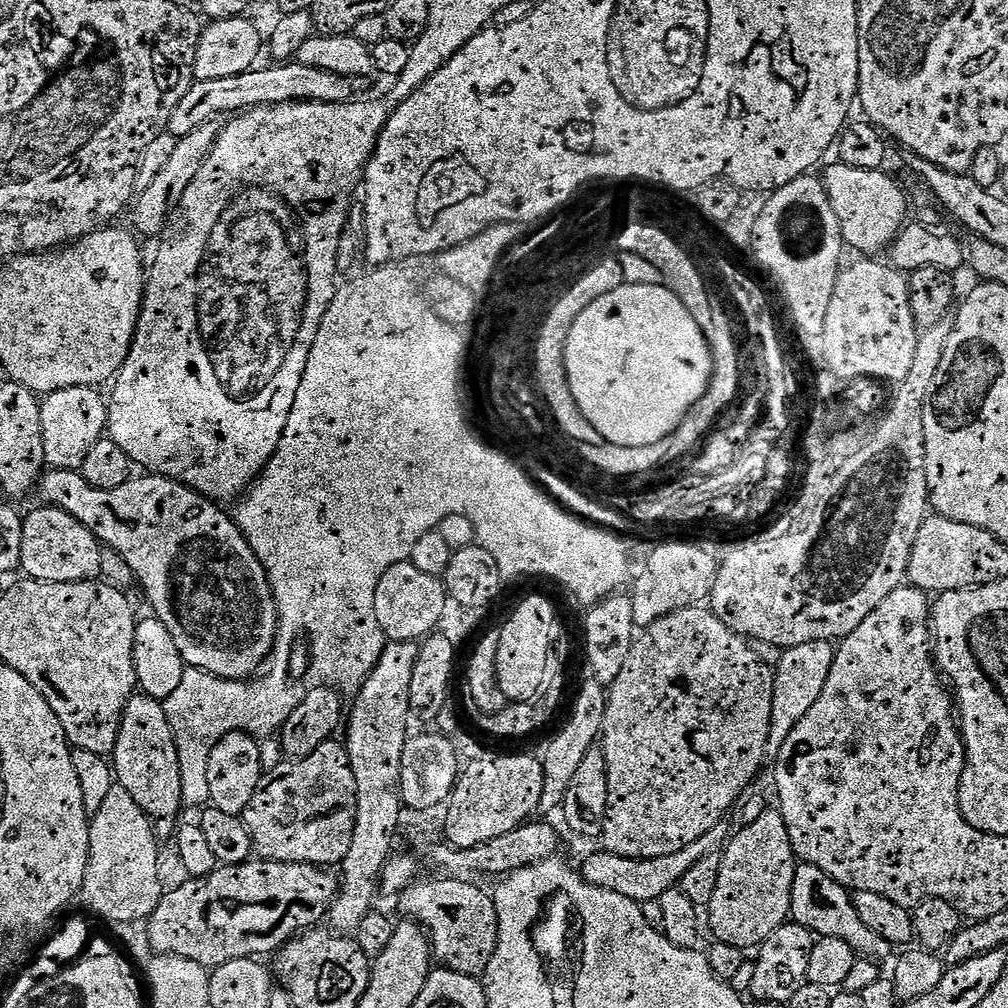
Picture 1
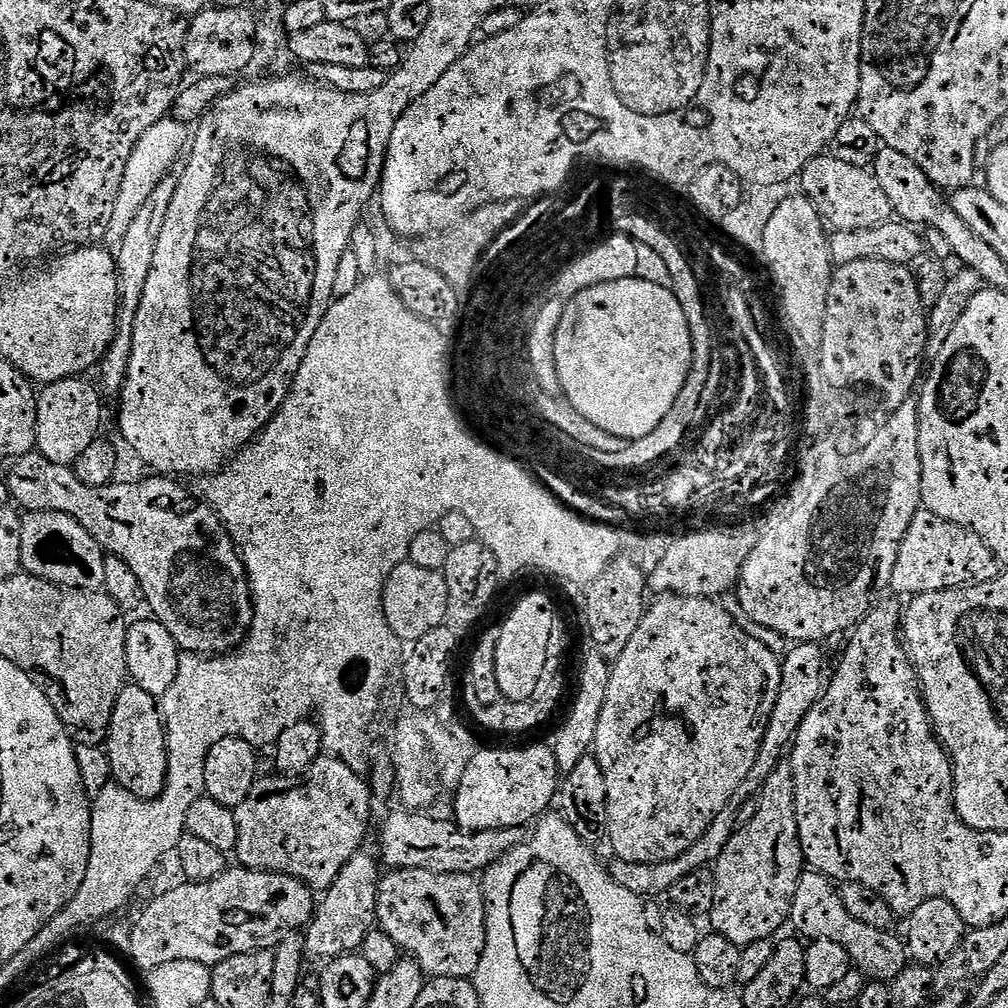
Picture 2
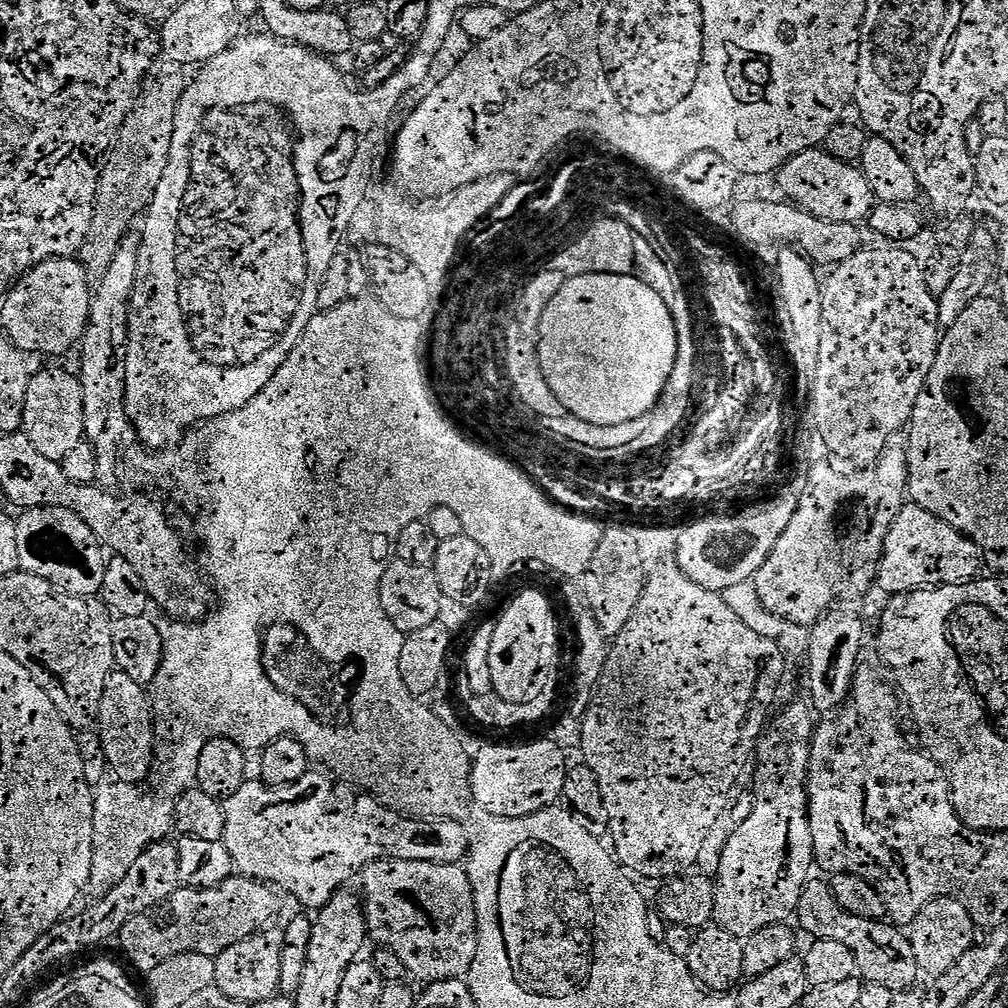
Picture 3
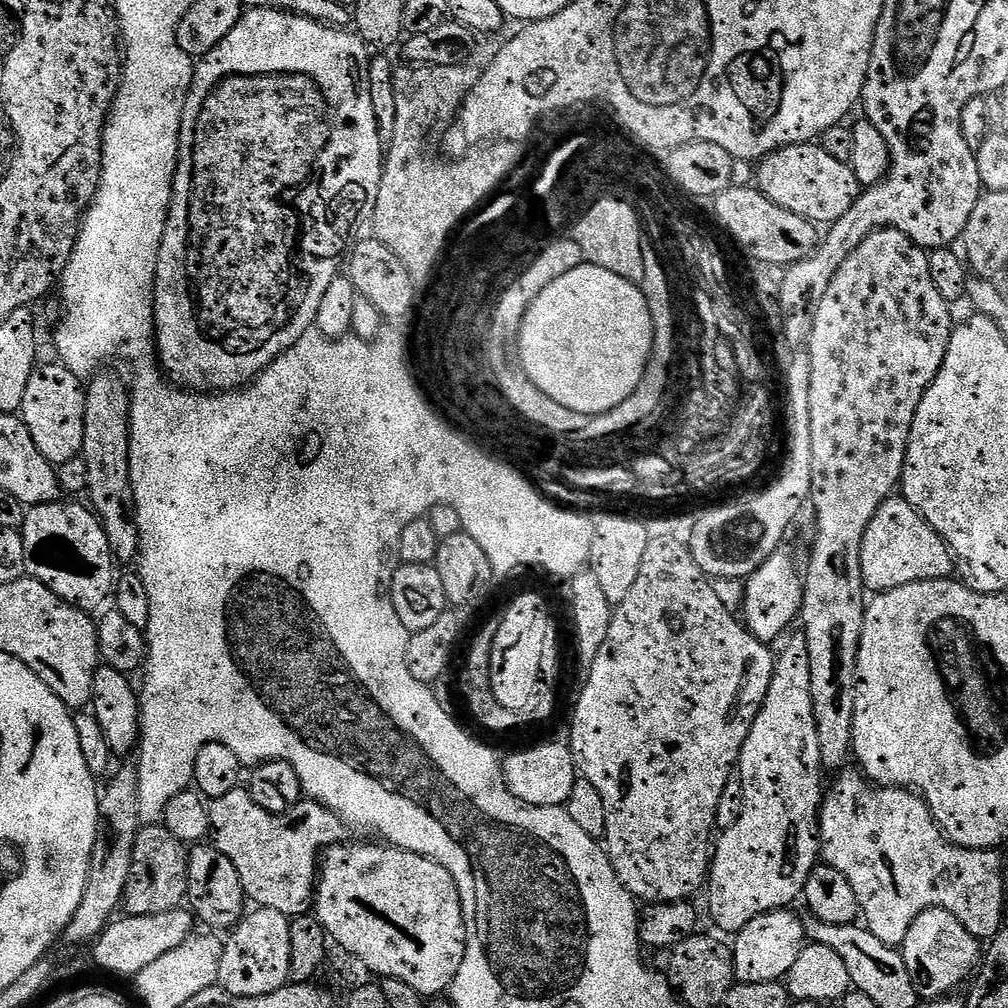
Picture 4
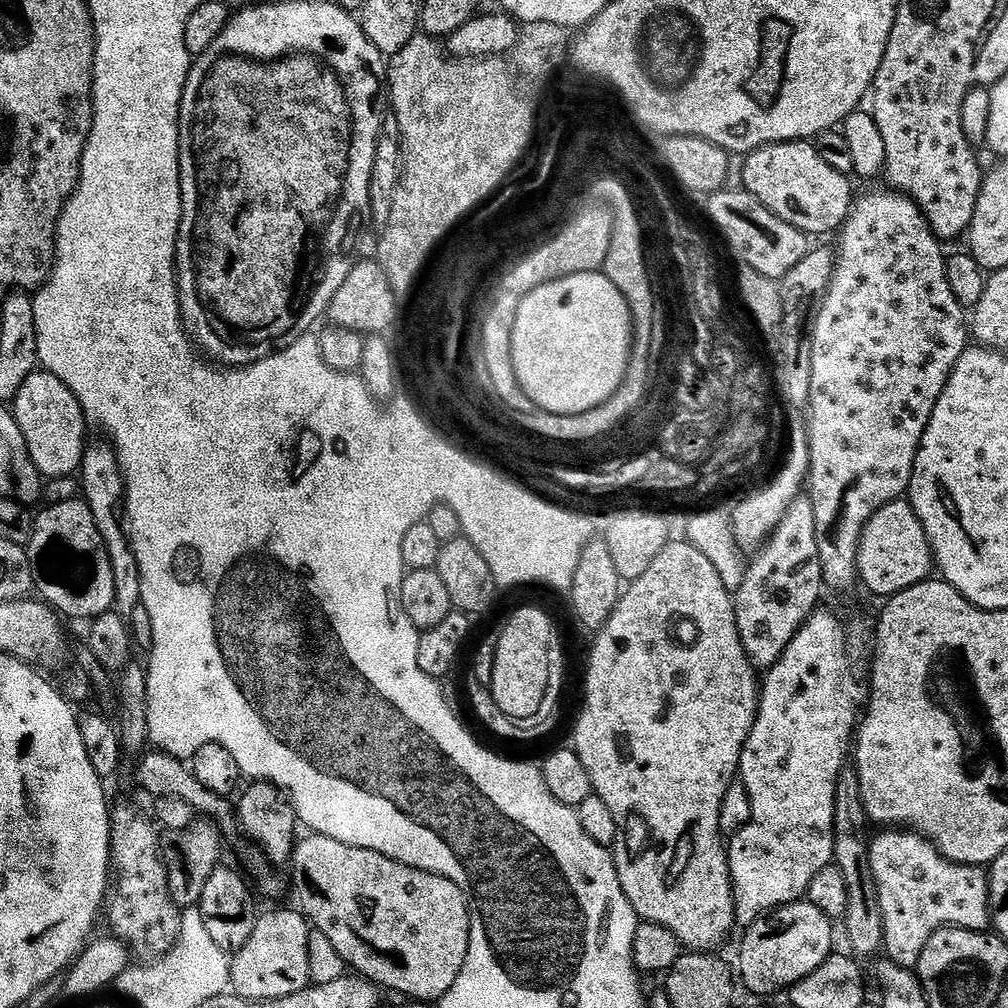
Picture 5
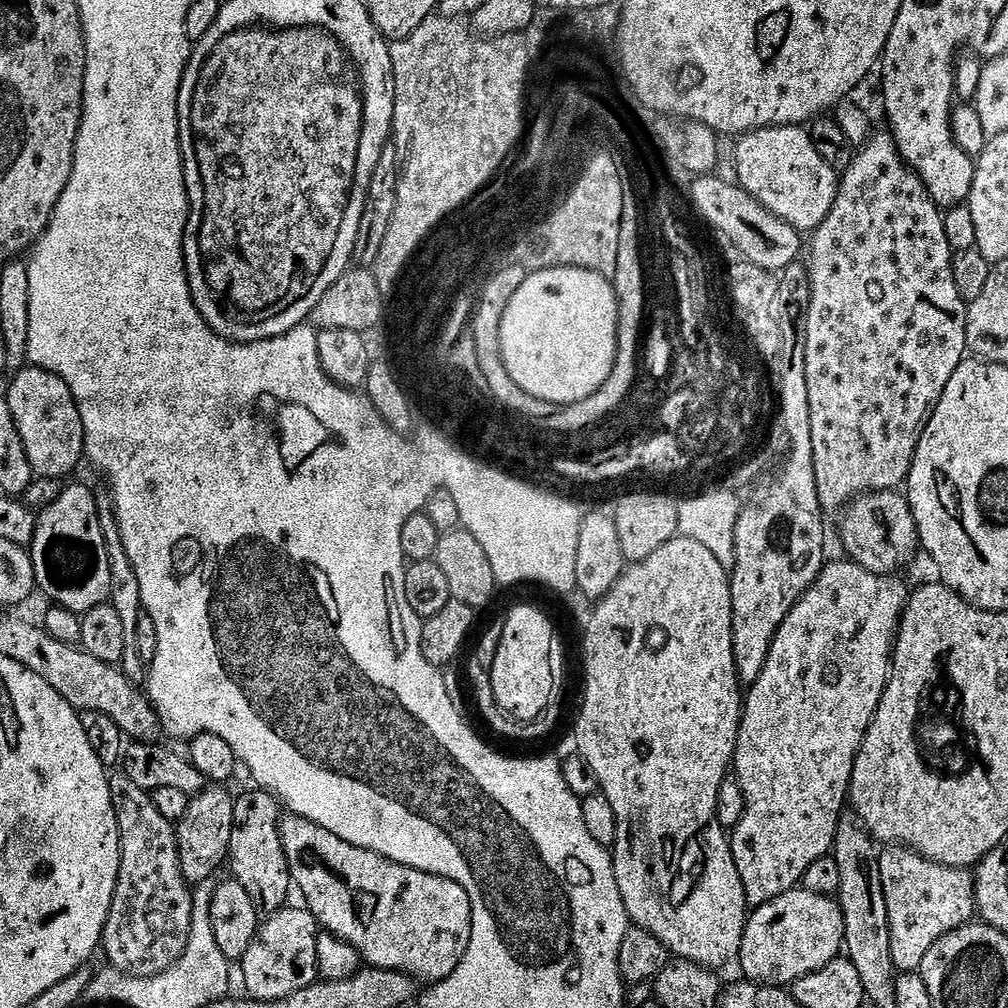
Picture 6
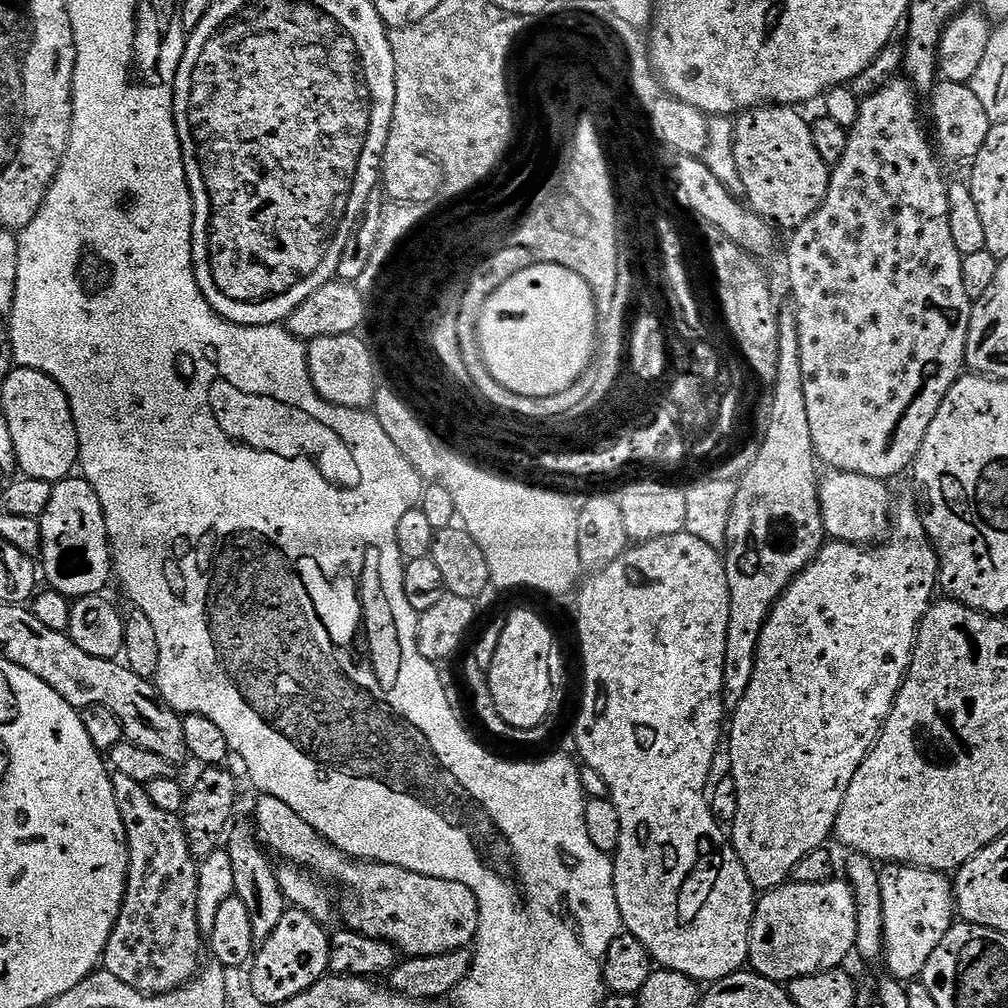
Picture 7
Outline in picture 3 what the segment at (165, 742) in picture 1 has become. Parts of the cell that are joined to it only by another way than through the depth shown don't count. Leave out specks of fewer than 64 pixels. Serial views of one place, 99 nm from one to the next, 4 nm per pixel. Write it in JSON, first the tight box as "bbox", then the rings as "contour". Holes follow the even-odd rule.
{"bbox":[98,670,156,786],"contour":[[[116,670],[110,678],[106,680],[106,690],[102,696],[102,706],[100,707],[100,719],[98,721],[98,735],[104,753],[108,759],[108,766],[113,777],[124,783],[124,786],[140,786],[148,775],[151,777],[154,772],[154,753],[156,751],[156,734],[154,731],[154,704],[146,693],[145,685],[134,682],[130,674]]]}

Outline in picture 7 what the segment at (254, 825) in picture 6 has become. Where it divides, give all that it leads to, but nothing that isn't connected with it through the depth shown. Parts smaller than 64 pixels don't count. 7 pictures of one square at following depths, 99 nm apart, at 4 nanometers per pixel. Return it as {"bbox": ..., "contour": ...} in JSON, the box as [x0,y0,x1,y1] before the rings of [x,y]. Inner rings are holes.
{"bbox":[226,822,286,942],"contour":[[[236,822],[231,825],[226,836],[226,851],[230,862],[233,863],[234,886],[232,891],[238,898],[242,898],[246,910],[250,910],[252,939],[262,942],[266,938],[270,938],[270,934],[274,934],[274,930],[278,927],[278,922],[282,922],[282,914],[286,910],[286,901],[276,877],[277,865],[268,861],[269,853],[262,847],[258,832],[251,823],[239,824]]]}

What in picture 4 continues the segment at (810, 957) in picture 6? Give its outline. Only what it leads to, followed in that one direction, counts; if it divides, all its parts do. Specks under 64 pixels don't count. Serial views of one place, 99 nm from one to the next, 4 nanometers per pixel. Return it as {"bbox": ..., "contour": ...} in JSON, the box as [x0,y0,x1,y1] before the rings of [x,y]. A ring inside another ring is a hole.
{"bbox":[731,910,806,983],"contour":[[[777,910],[775,912],[763,912],[758,918],[754,918],[743,928],[735,933],[736,944],[731,945],[732,965],[736,967],[736,980],[739,983],[762,983],[764,981],[783,981],[787,977],[790,966],[796,960],[806,943],[806,924],[802,919],[792,913],[792,910]]]}

